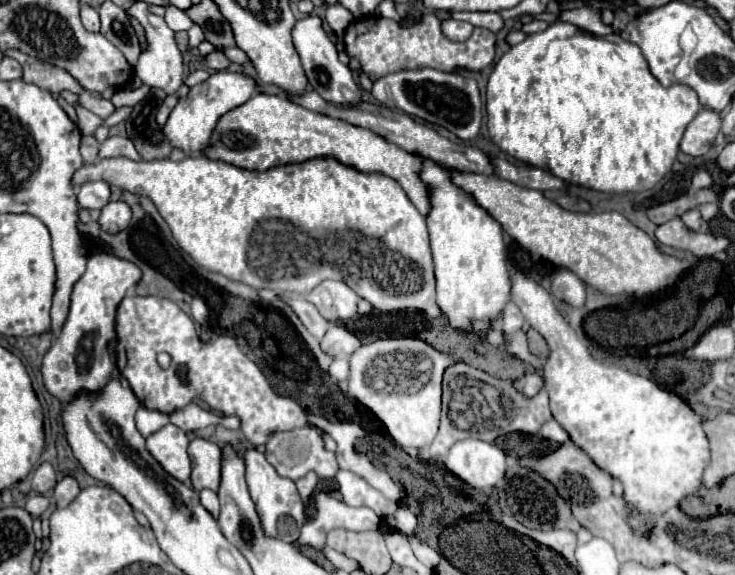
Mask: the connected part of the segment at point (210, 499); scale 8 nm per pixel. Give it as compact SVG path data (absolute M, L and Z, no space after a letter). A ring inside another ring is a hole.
M202 489L202 491L200 491L200 503L206 507L206 511L208 511L214 519L218 519L220 505L218 505L218 495L216 495L214 491L210 491L210 489Z

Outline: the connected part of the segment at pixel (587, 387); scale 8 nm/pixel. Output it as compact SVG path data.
M518 271L512 273L512 301L520 307L526 321L546 339L550 347L550 357L544 363L544 389L548 391L554 419L570 435L572 443L580 447L602 471L620 479L624 487L624 499L630 505L628 523L632 529L648 535L648 517L664 515L664 511L680 507L680 501L684 497L698 495L704 483L704 469L710 463L710 445L702 427L702 417L682 397L660 389L654 381L622 367L596 361L590 355L588 339L578 337L576 331L564 321L564 317L554 307L550 293Z

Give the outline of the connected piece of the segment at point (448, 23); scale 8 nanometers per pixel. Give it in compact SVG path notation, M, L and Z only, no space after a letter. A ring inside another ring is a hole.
M446 19L442 21L442 31L444 35L448 35L448 39L452 41L464 41L472 35L474 25L466 23L466 21L454 21L454 19Z

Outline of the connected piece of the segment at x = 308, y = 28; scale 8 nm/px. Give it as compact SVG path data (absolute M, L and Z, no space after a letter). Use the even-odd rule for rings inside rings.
M314 15L302 19L296 23L294 31L294 47L302 59L308 83L314 87L314 91L326 99L328 103L336 103L336 105L358 105L362 101L362 89L358 87L358 83L352 79L352 71L348 65L340 63L338 51L334 47L334 43L328 39L328 35L322 29L322 21Z

